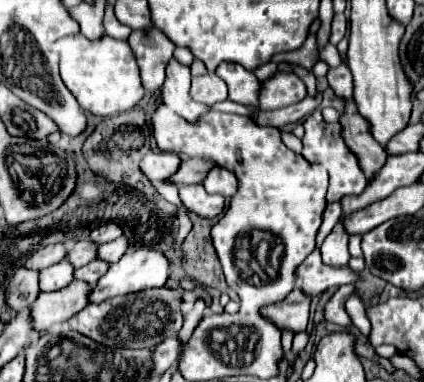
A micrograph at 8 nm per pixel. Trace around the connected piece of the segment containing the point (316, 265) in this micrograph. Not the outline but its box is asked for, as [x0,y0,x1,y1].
[297,248,359,296]

